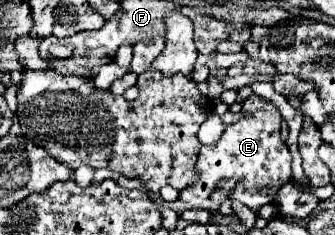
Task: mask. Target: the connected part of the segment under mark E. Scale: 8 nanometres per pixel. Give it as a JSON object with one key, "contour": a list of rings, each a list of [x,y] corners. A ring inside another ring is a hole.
{"contour":[[[253,93],[243,102],[243,111],[247,111],[249,115],[241,117],[233,125],[227,125],[217,145],[201,147],[195,165],[197,181],[179,193],[179,201],[187,203],[191,209],[201,207],[201,203],[211,195],[219,179],[235,177],[237,185],[229,197],[251,207],[253,211],[257,211],[261,205],[273,203],[279,187],[291,181],[291,153],[281,141],[283,119],[277,107]],[[263,105],[267,105],[267,109]]]}

